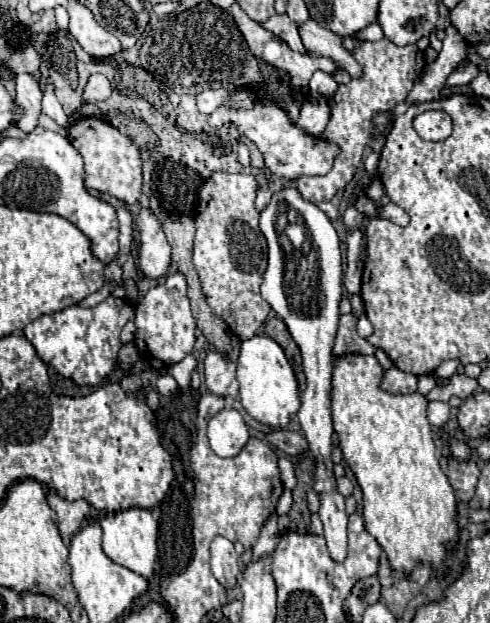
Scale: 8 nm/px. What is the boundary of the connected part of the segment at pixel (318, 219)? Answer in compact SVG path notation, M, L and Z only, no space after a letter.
M287 186L279 192L273 194L269 206L261 212L261 232L267 238L269 244L269 266L263 276L261 284L261 296L269 302L269 306L283 318L287 324L293 340L297 342L301 354L303 354L303 370L307 376L307 388L301 394L301 408L299 408L299 422L303 426L309 452L315 458L315 472L313 472L313 490L319 496L321 508L319 516L325 528L325 540L331 552L331 558L337 562L343 562L347 556L347 512L345 512L345 498L337 492L335 484L335 474L333 474L333 462L331 462L331 434L333 434L333 424L331 424L331 372L333 372L333 342L335 342L335 332L337 332L337 322L339 322L339 302L343 298L343 266L341 266L341 248L339 248L339 238L337 232L331 224L331 220L311 202L303 200L301 194L293 188Z

